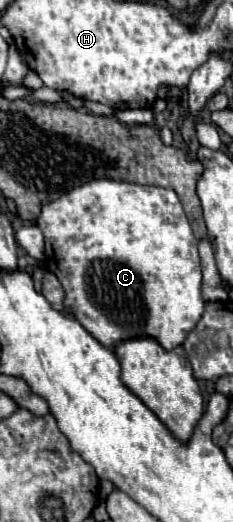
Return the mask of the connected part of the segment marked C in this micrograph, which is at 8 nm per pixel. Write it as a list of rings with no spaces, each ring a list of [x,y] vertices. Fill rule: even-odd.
[[[93,179],[89,183],[83,183],[75,187],[73,191],[61,195],[59,199],[43,205],[41,215],[37,219],[39,229],[45,235],[45,265],[49,271],[57,275],[65,289],[65,309],[73,311],[79,323],[105,347],[115,347],[123,339],[131,337],[153,337],[157,339],[165,349],[175,349],[179,343],[185,341],[187,333],[197,325],[197,321],[203,315],[205,301],[201,297],[201,265],[199,265],[199,253],[195,247],[195,235],[191,231],[191,225],[187,221],[187,215],[181,207],[179,197],[175,195],[173,189],[163,189],[163,187],[153,187],[153,185],[137,185],[137,183],[127,183],[127,181],[113,181],[113,179]]]

